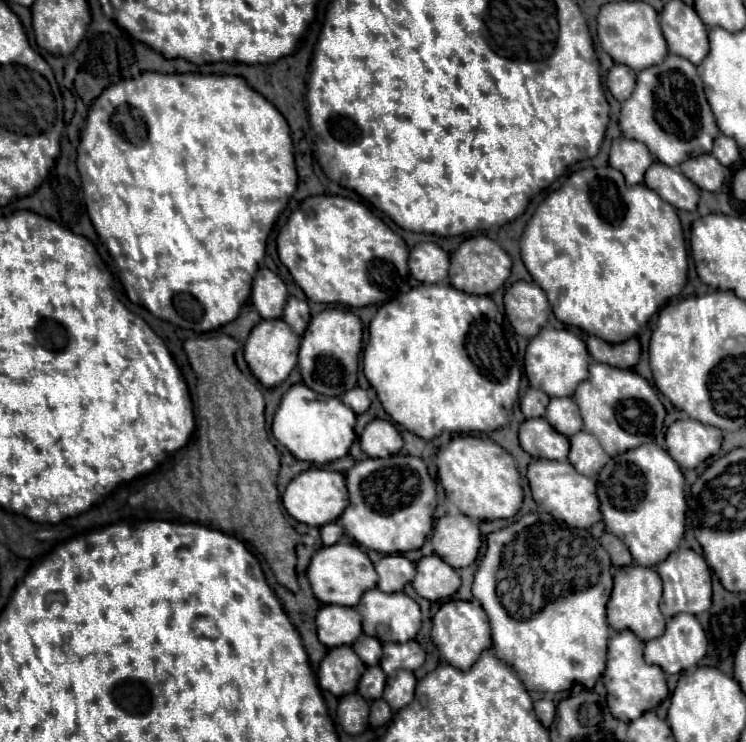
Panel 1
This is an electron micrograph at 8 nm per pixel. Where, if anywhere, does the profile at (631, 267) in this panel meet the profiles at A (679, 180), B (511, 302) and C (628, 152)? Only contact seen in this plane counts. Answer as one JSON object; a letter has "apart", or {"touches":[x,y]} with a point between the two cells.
{"A":{"touches":[660,196]},"B":{"touches":[545,294]},"C":{"touches":[624,176]}}

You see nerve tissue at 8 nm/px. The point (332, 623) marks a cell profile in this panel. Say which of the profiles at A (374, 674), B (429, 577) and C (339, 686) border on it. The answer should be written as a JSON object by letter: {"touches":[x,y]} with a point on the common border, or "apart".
{"A":"apart","B":"apart","C":{"touches":[340,646]}}

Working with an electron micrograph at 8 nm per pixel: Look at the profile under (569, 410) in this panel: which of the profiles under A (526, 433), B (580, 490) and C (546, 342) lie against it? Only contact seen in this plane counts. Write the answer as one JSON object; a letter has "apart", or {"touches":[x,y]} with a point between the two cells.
{"A":{"touches":[555,428]},"B":"apart","C":{"touches":[561,396]}}

